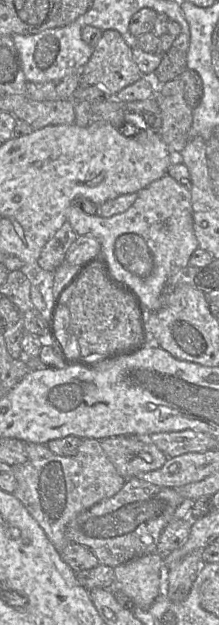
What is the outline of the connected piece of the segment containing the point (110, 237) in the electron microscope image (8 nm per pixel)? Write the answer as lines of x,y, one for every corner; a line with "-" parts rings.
169,175
140,190
135,202
123,213
103,218
88,215
71,205
67,210
67,221
78,236
92,236
100,242
101,255
107,260
112,275
131,287
149,312
156,312
162,306
162,293
167,279
175,271
189,266
190,256
199,248
193,227
190,189

